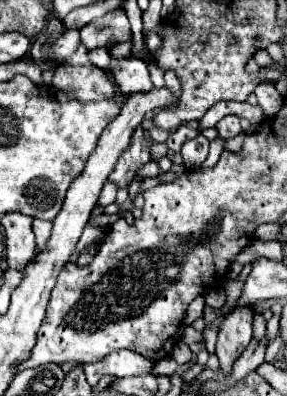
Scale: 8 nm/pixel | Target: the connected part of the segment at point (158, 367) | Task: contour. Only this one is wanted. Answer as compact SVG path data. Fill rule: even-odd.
M166 357L158 361L153 368L152 374L157 375L171 375L178 370L179 364L172 358Z

